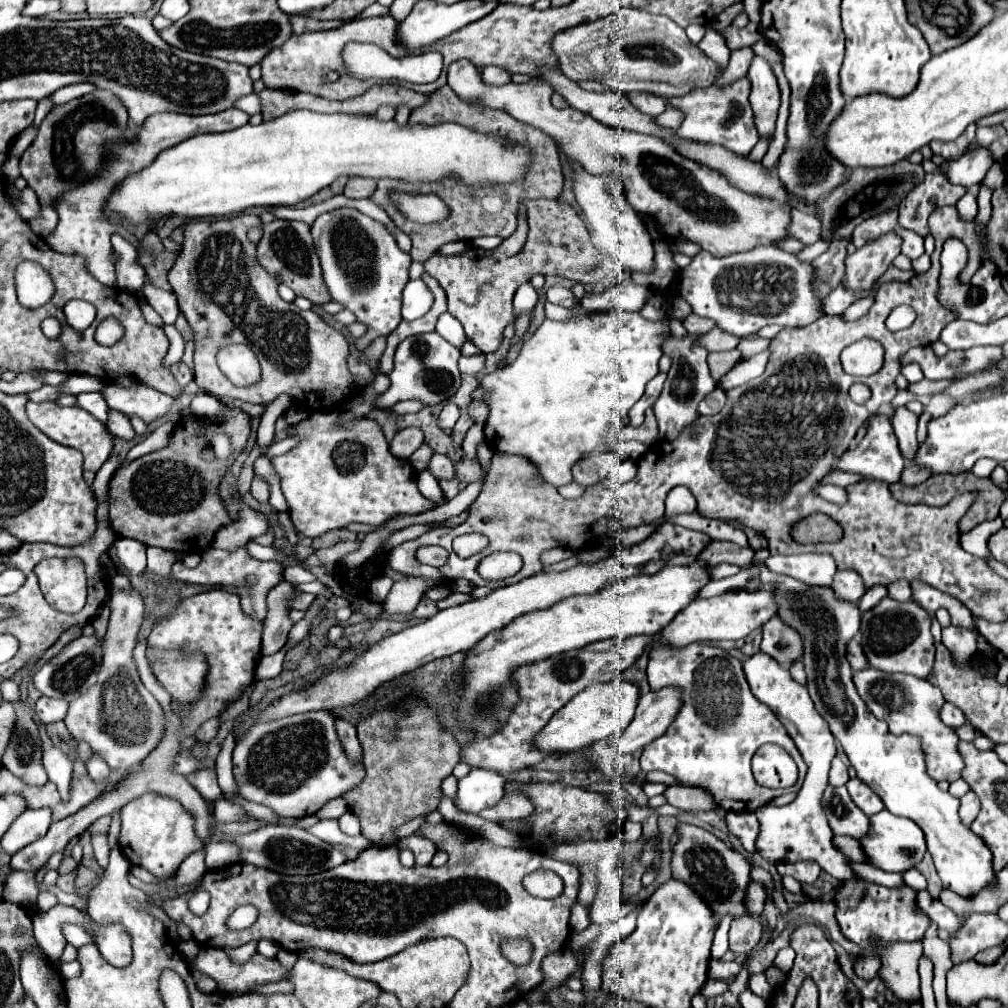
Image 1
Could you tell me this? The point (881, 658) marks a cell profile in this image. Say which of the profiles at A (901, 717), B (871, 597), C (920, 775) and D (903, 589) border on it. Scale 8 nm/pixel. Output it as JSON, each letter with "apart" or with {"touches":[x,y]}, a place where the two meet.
{"A":{"touches":[897,672]},"B":{"touches":[876,605]},"C":{"touches":[859,623]},"D":{"touches":[899,600]}}

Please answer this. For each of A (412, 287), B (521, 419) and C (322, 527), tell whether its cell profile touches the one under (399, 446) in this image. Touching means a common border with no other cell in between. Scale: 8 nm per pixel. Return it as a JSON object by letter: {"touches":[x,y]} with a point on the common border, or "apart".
{"A":"apart","B":"apart","C":{"touches":[395,454]}}

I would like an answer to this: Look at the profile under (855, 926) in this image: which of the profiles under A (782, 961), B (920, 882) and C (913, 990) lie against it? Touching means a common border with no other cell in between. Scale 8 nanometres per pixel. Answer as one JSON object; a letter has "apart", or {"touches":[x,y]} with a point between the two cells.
{"A":"apart","B":{"touches":[910,886]},"C":{"touches":[893,942]}}

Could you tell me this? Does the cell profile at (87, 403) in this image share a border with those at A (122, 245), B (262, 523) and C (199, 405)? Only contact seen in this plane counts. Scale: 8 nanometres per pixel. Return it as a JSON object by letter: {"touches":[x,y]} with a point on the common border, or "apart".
{"A":"apart","B":"apart","C":"apart"}

